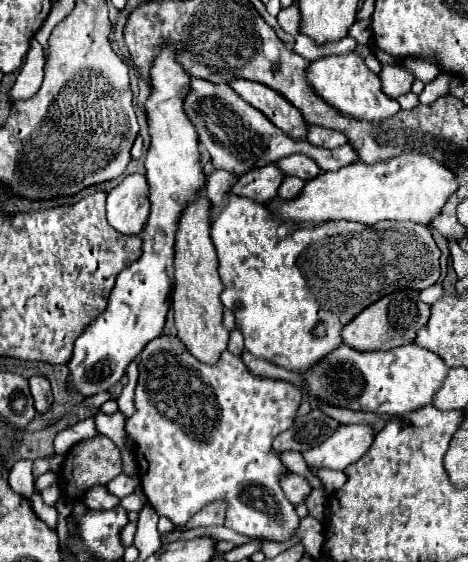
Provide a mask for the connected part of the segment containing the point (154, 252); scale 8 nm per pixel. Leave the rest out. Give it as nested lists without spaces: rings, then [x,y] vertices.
[[[163,44],[161,52],[155,56],[151,66],[151,96],[145,102],[147,112],[147,124],[151,134],[151,146],[147,150],[145,158],[145,178],[149,184],[149,202],[151,212],[145,222],[143,232],[139,234],[143,240],[143,254],[139,260],[135,260],[129,268],[119,274],[115,288],[111,290],[107,310],[97,316],[97,320],[77,338],[73,358],[69,362],[71,368],[71,388],[83,396],[95,396],[99,392],[109,390],[113,384],[121,380],[121,376],[127,372],[127,366],[131,360],[139,356],[139,352],[157,336],[161,336],[165,318],[171,306],[171,292],[173,292],[173,258],[175,258],[175,232],[179,226],[179,218],[183,210],[195,200],[195,194],[201,192],[207,186],[207,178],[203,174],[203,168],[199,164],[199,136],[191,120],[187,118],[183,110],[185,96],[189,94],[189,80],[191,76],[187,70],[177,62],[177,50],[173,44]]]

